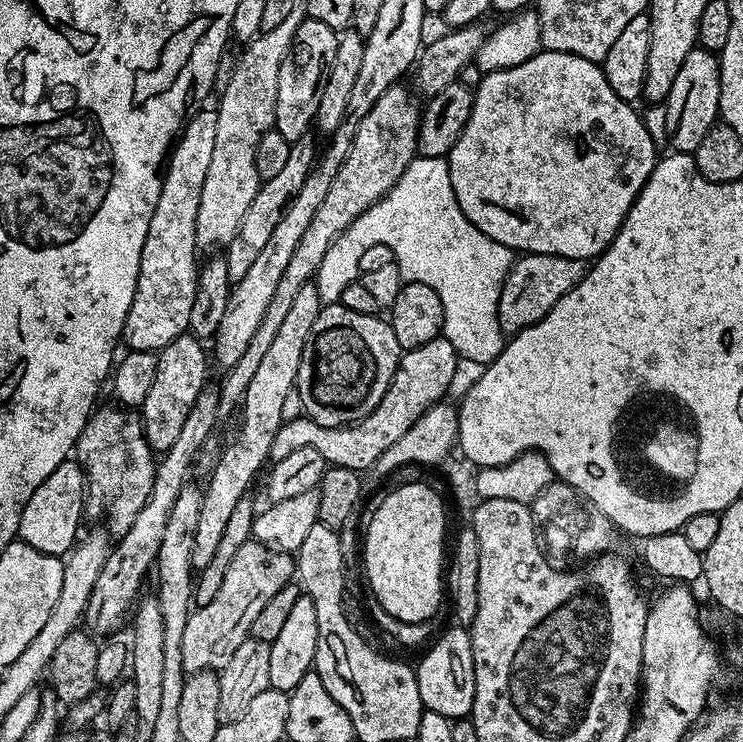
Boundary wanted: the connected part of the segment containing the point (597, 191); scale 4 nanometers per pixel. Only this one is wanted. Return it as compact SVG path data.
M542 50L534 58L522 62L522 66L510 66L506 70L489 72L484 75L482 82L474 90L470 120L466 128L448 151L447 162L450 170L450 186L454 190L454 198L466 214L466 218L482 234L494 238L502 246L511 248L520 254L554 254L562 258L574 258L585 262L599 258L612 244L612 239L618 230L624 227L624 219L630 206L636 201L636 196L642 186L650 178L658 159L656 144L644 125L644 120L635 112L629 101L618 98L614 90L610 90L610 82L606 82L603 67L595 60L587 60L569 52L549 52Z

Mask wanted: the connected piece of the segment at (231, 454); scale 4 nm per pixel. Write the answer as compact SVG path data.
M308 283L298 290L294 302L290 305L290 310L286 313L286 318L282 321L282 326L278 329L278 334L274 337L274 342L266 350L262 357L262 363L258 365L258 370L254 373L254 379L250 381L250 386L246 386L244 401L238 410L238 420L240 416L240 429L236 432L236 437L232 441L225 443L216 460L215 467L212 468L208 479L208 489L205 487L202 492L202 510L198 514L198 530L194 534L194 550L192 551L192 567L199 570L209 565L214 558L221 542L222 534L226 531L226 522L230 522L230 514L234 514L234 506L242 502L249 495L248 487L256 480L256 475L263 470L264 464L269 463L268 455L270 446L274 446L274 434L284 424L282 418L282 405L290 394L290 390L295 388L298 378L298 366L302 366L302 354L306 350L306 342L310 338L310 330L314 322L320 316L320 295L316 289L315 283Z

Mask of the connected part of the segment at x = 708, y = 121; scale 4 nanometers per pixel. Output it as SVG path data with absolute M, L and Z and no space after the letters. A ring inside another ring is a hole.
M697 47L688 56L686 62L682 62L682 70L678 70L678 78L674 78L674 90L668 96L664 112L664 128L672 132L672 148L676 150L694 150L702 138L717 123L720 107L718 106L718 94L720 93L720 61L717 53L707 52L705 48Z

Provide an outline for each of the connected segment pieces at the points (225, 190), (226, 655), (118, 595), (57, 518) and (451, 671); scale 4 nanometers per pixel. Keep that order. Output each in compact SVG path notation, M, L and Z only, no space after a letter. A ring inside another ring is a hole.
M301 3L294 6L290 15L280 25L274 26L274 30L261 32L243 45L244 53L220 96L220 105L215 109L218 135L210 158L210 170L206 170L206 182L202 182L202 202L198 202L197 249L216 250L227 246L242 222L242 214L246 214L250 202L254 202L254 194L258 194L262 175L256 165L256 151L264 135L271 133L276 123L274 106L278 102L278 66L282 66L282 58L286 58L286 50L290 50L290 42L294 42L294 34L304 19L306 8Z
M247 540L226 570L226 578L218 595L206 602L206 606L196 608L188 616L186 631L182 636L182 666L185 673L219 670L234 658L234 650L249 639L252 623L257 614L293 579L296 561L289 553L276 548L267 548L259 540Z
M205 386L198 394L194 406L190 406L190 414L182 425L182 434L178 434L174 446L170 446L170 450L159 457L154 486L150 490L150 498L146 498L146 506L138 510L138 518L130 522L130 530L126 530L126 534L115 541L114 547L109 551L108 561L104 563L104 569L98 574L98 582L94 582L86 613L86 624L87 620L89 624L87 627L93 633L111 634L117 631L121 627L120 619L129 615L137 601L136 594L144 582L144 575L153 571L158 546L162 544L162 537L166 534L166 518L170 518L170 510L174 510L174 502L178 502L178 494L189 479L188 470L190 472L193 469L206 438L217 431L216 424L220 420L219 401L219 387Z
M69 458L56 467L54 474L50 474L50 478L46 478L46 482L42 482L42 486L34 490L34 494L30 494L20 515L18 536L25 544L34 546L34 550L42 550L42 554L63 557L71 552L77 543L78 533L81 531L80 519L85 519L85 516L84 472L75 459Z
M452 626L449 632L444 632L431 641L428 653L415 665L418 694L427 711L447 716L449 720L459 720L467 717L474 706L474 658L472 657L472 637L469 629Z

